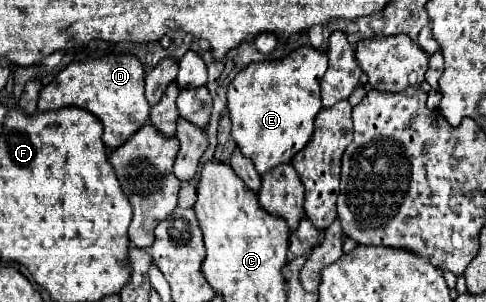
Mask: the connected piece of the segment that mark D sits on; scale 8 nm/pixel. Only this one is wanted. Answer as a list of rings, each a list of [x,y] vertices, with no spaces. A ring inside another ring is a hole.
[[[107,55],[67,65],[47,87],[41,89],[37,111],[79,107],[103,123],[103,143],[109,149],[121,147],[135,131],[149,121],[149,103],[143,93],[145,69],[135,55]]]

